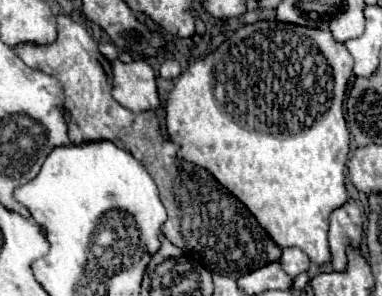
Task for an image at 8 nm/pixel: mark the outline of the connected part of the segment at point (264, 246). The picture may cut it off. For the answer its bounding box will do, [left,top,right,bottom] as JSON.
[16,16,282,280]

